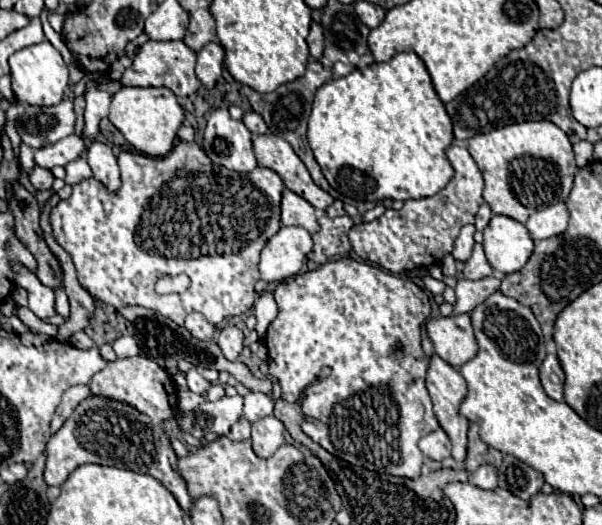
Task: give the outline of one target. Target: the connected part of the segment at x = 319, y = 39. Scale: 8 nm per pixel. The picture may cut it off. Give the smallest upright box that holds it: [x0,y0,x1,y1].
[308,23,324,59]

